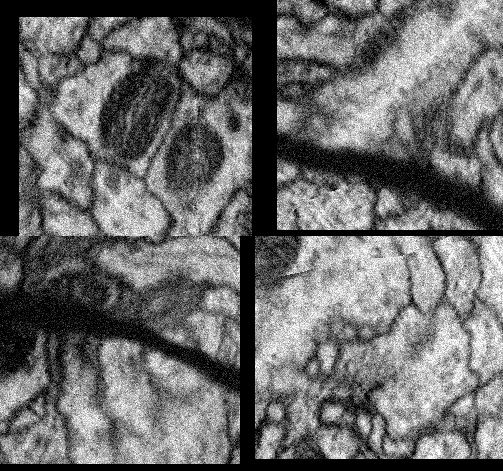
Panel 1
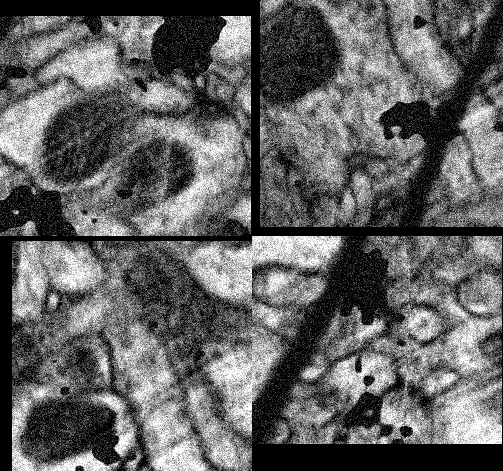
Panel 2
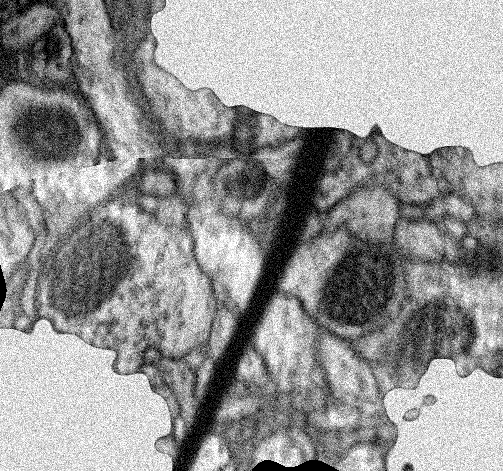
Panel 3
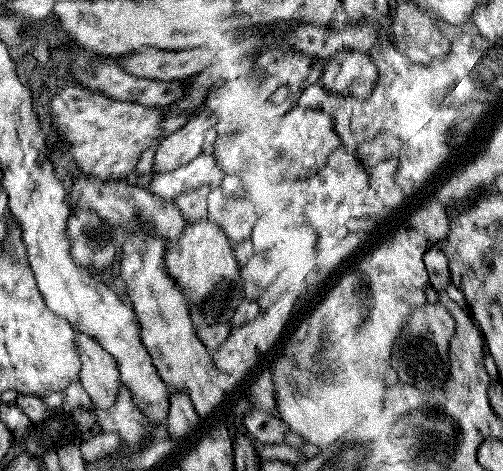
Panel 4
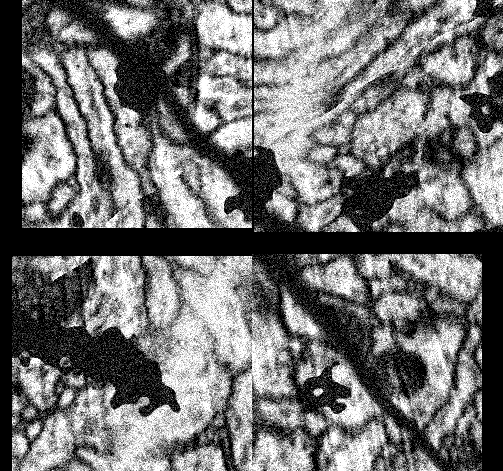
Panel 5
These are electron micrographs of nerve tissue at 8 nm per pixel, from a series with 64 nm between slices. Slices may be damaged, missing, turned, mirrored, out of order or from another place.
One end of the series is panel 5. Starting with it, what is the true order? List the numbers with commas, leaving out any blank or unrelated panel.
5, 1, 2, 4, 3

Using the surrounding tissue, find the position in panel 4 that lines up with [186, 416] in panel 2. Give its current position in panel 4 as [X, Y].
[43, 161]

